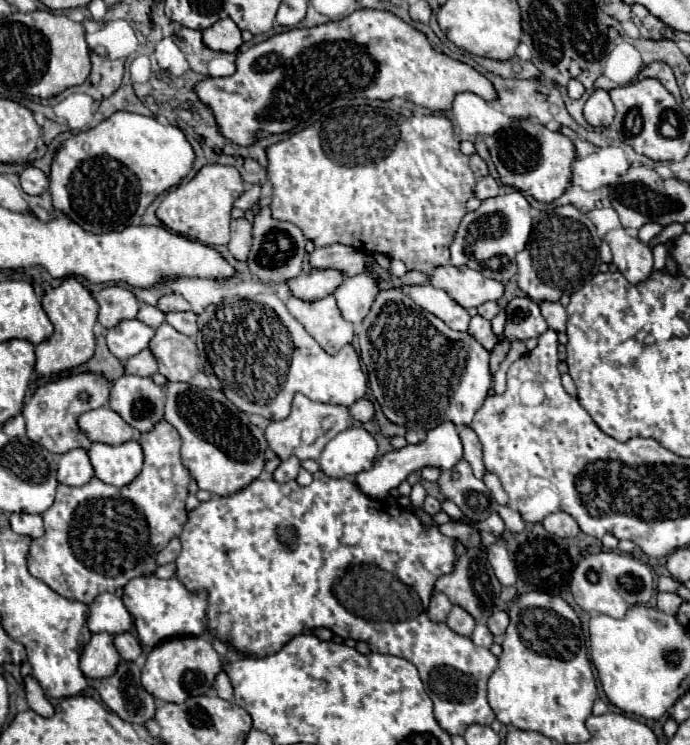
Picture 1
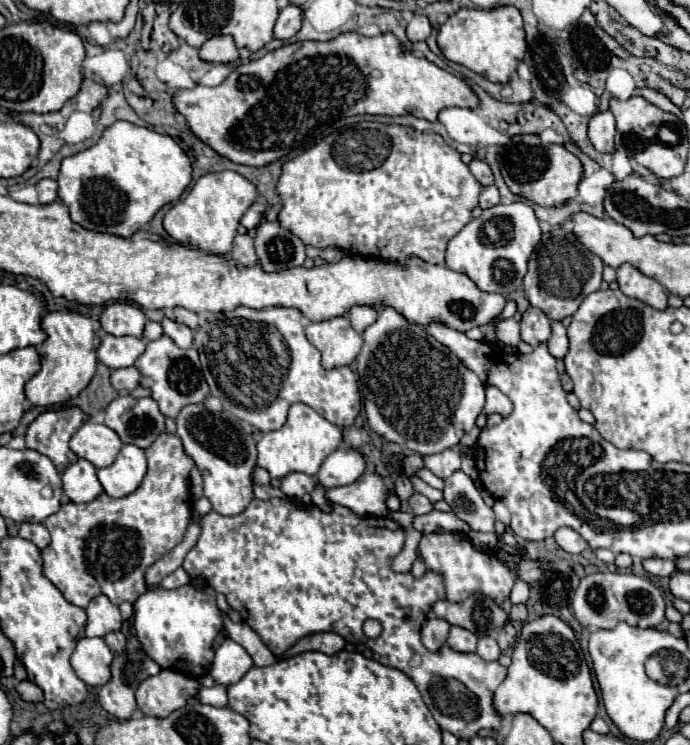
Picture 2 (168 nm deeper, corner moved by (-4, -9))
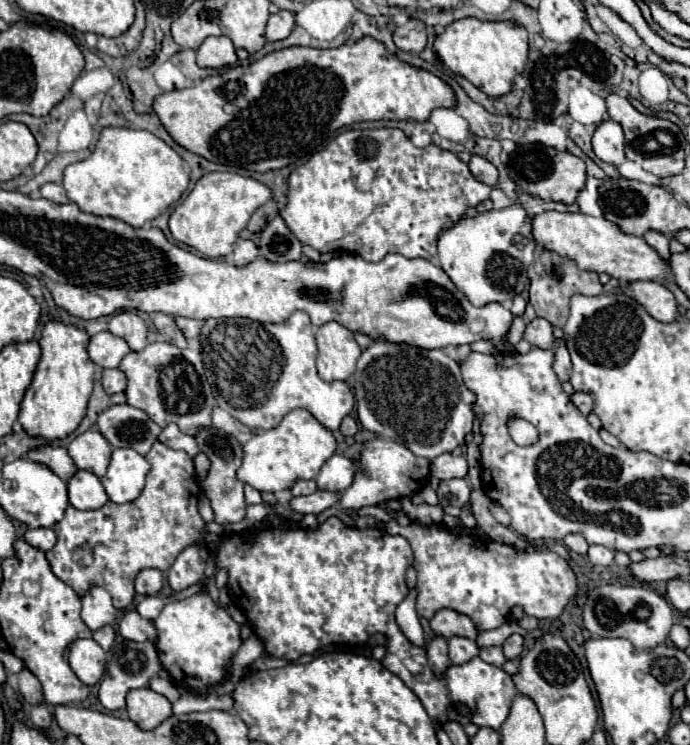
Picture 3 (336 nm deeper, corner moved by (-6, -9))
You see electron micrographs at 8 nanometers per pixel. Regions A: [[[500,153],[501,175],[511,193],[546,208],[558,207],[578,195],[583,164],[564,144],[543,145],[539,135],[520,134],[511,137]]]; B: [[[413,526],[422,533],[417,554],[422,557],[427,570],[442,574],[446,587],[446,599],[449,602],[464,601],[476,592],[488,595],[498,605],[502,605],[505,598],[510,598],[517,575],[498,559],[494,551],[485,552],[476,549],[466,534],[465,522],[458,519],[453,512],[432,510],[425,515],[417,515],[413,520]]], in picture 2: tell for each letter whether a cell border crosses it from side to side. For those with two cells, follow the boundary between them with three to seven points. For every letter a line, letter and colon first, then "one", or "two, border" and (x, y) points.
A: one
B: two, border (466, 531), (441, 531), (422, 534)

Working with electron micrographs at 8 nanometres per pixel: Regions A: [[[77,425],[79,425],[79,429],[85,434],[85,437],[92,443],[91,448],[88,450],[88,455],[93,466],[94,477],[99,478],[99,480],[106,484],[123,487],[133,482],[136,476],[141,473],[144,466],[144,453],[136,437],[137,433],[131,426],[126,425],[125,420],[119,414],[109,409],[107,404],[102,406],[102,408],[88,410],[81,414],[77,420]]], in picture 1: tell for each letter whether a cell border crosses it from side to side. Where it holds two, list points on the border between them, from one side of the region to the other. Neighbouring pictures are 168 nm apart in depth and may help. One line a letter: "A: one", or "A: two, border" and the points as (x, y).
A: two, border (136, 437), (116, 445), (100, 442), (92, 443)

